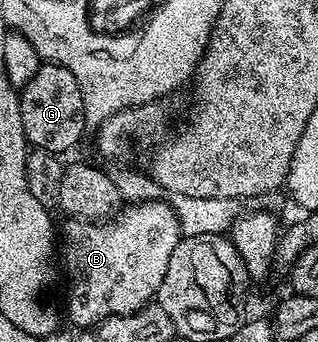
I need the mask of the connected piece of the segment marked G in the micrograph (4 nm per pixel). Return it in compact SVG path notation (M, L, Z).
M44 62L37 73L33 73L33 81L26 83L18 96L25 137L32 148L40 147L46 151L64 153L63 151L78 145L87 122L81 89L77 85L77 77L73 77L69 68L59 63Z

